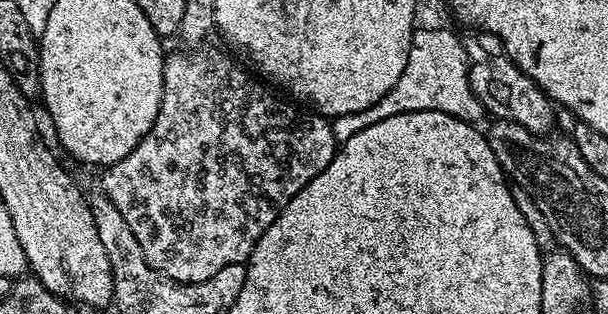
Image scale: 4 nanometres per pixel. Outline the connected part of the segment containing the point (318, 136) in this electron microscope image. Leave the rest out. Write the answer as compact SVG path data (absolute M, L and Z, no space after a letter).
M198 46L193 50L182 50L186 52L174 52L171 56L169 53L163 59L164 86L160 110L156 114L156 122L152 122L152 130L148 130L148 134L144 134L144 138L140 138L138 145L127 156L120 158L120 162L109 165L102 176L101 191L110 200L110 204L120 210L124 222L128 222L128 230L132 230L136 242L140 242L140 250L146 261L160 274L181 284L204 282L224 266L246 264L254 253L256 242L282 213L282 207L296 193L304 190L304 186L308 186L308 182L312 182L312 178L316 178L316 174L320 174L320 170L324 170L328 162L332 162L336 151L334 129L327 117L313 110L297 112L292 105L281 104L272 93L265 92L244 69L237 68L220 49L206 47Z

